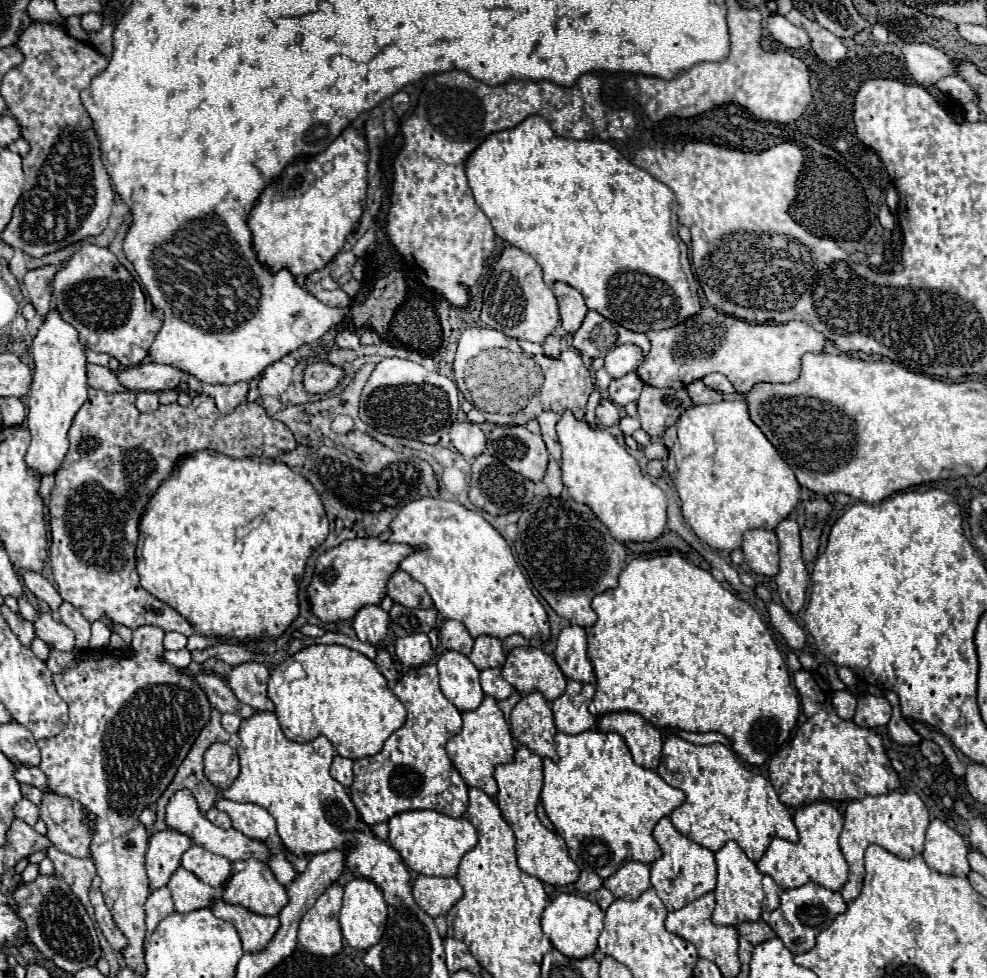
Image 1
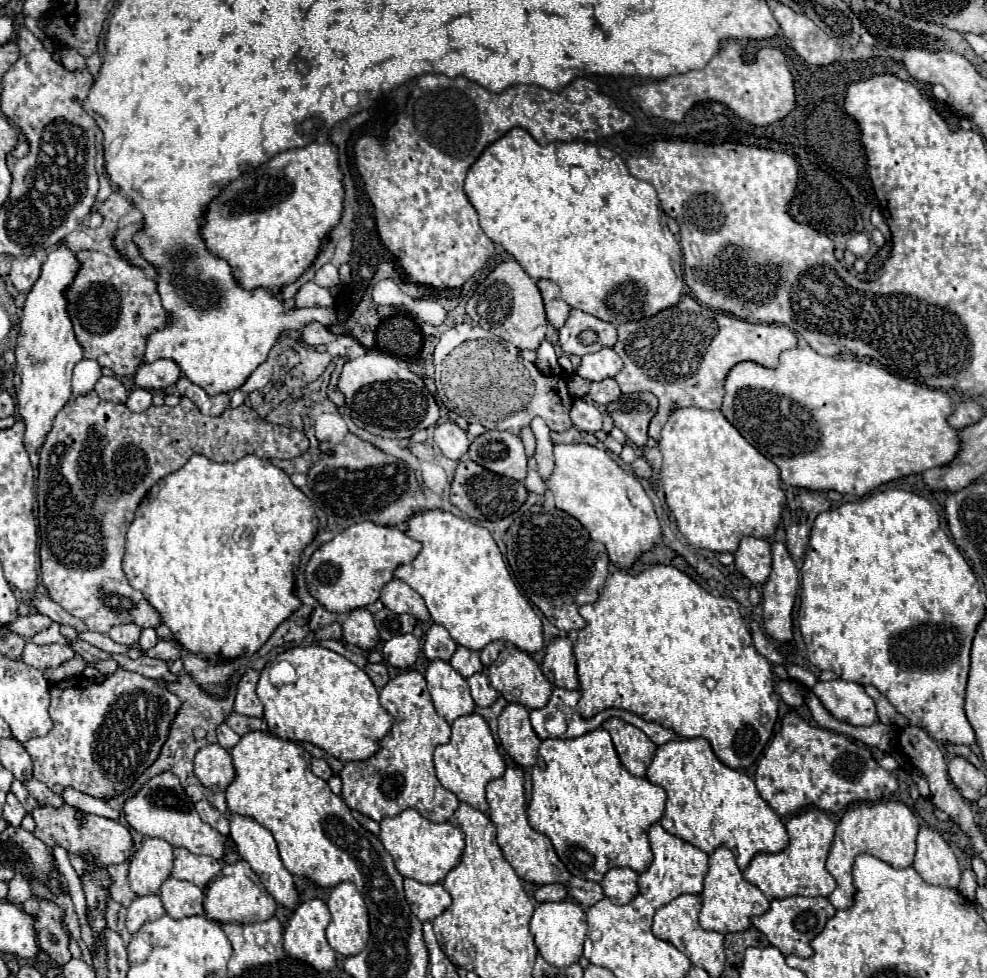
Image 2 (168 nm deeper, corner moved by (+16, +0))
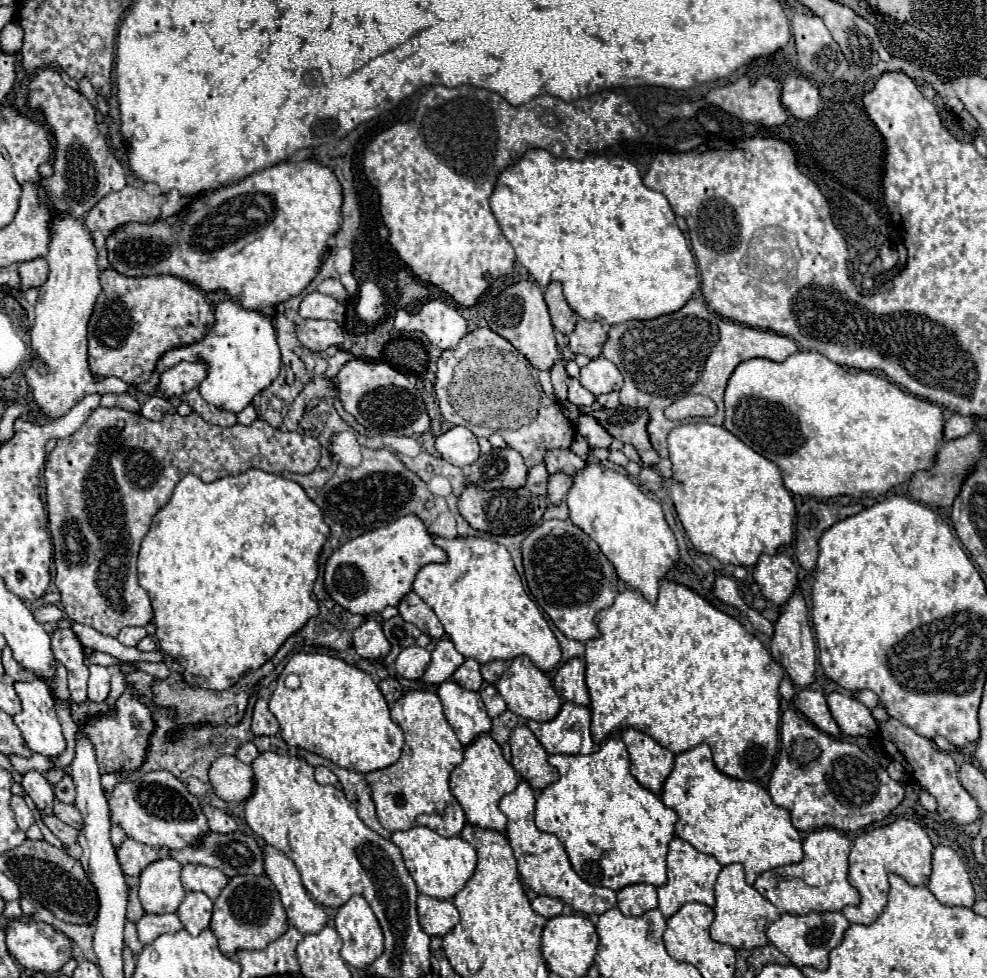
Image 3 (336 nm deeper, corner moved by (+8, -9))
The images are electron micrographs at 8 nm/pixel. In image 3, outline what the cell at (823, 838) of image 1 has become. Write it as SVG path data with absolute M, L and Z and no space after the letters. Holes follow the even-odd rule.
M832 827L812 831L804 839L804 859L798 865L786 865L780 875L772 871L762 873L756 879L754 889L782 913L790 915L842 911L846 905L858 905L860 893L848 883L848 853L850 839L844 833Z

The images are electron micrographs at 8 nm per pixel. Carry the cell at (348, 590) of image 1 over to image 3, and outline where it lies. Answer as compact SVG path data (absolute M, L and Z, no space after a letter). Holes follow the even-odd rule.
M404 515L334 551L324 571L326 593L352 613L382 613L384 607L398 605L400 599L412 591L414 575L428 563L446 563L446 551L434 545L426 523L418 515Z

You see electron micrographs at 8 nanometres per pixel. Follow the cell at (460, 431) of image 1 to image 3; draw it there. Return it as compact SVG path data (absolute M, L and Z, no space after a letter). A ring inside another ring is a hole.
M452 427L436 439L436 451L452 465L466 467L480 457L478 439L466 427Z

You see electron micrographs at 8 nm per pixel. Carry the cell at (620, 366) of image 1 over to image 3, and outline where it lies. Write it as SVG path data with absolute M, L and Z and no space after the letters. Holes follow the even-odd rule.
M600 355L600 357L592 359L586 367L580 369L580 383L594 397L598 397L598 395L604 395L604 393L620 391L624 379L622 379L620 371L616 369L616 365Z

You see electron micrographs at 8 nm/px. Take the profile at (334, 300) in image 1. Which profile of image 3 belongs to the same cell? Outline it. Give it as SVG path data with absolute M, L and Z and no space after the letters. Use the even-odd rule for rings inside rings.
M310 293L304 297L300 303L298 315L304 319L332 319L332 321L342 321L344 319L344 305L340 305L336 299L324 295L324 293Z

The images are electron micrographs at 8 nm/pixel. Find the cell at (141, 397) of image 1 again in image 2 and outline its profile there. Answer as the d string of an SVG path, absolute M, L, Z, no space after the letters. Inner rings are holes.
M136 388L126 400L126 406L132 412L144 412L150 404L152 404L152 394L148 390L142 390L142 388Z

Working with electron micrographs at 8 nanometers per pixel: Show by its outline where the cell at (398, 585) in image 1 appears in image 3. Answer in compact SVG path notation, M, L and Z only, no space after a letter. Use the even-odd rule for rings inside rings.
M412 591L408 593L400 605L398 605L398 611L402 615L404 621L408 623L414 623L424 635L432 637L432 639L442 639L446 633L444 633L444 627L442 623L438 621L436 613Z

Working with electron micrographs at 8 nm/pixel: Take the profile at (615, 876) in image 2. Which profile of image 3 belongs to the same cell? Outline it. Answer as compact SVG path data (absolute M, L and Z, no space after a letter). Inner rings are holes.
M636 883L618 891L618 909L628 917L638 917L650 909L656 909L656 905L658 897L654 885Z

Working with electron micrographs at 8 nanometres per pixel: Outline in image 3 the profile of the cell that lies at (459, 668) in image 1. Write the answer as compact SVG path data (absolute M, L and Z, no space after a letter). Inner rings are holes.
M444 681L438 689L438 697L444 705L444 715L456 731L460 743L468 747L482 733L490 733L492 719L476 691L468 691L458 683Z

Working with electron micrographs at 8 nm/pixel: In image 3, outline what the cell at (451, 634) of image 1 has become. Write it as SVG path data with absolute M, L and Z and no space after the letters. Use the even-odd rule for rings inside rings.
M444 637L436 643L436 649L432 651L432 663L428 667L428 671L424 673L424 681L426 683L434 683L440 685L446 679L452 677L452 673L464 663L464 657L454 649L454 643Z

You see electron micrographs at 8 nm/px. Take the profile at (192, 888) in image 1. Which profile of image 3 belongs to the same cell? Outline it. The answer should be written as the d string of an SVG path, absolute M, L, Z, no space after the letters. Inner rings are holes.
M188 893L178 909L178 917L190 935L200 935L204 929L208 929L212 901L204 893Z

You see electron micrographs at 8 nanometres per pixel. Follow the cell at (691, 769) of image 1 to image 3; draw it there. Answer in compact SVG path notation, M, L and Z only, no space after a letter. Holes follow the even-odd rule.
M706 743L684 751L676 755L674 771L668 775L664 787L662 787L662 803L678 813L678 823L676 823L676 835L684 841L688 841L692 847L696 847L702 853L714 855L720 865L730 865L730 863L740 863L744 865L746 871L746 883L754 885L754 881L776 867L792 865L802 861L804 851L802 851L802 837L798 829L790 821L790 813L784 807L774 805L772 797L764 787L760 787L754 781L740 781L732 779L724 773L720 773L712 761L712 751Z

